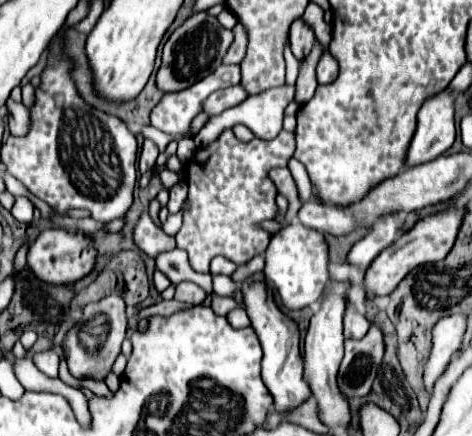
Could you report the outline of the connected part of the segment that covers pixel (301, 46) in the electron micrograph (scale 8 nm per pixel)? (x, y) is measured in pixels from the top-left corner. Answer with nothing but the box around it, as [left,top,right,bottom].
[291,20,315,62]

